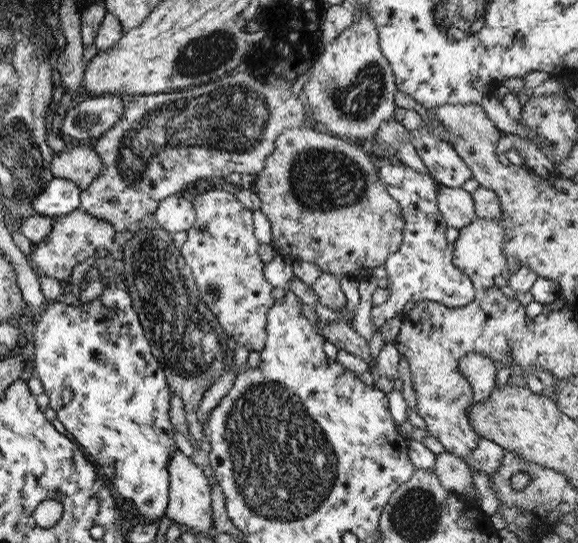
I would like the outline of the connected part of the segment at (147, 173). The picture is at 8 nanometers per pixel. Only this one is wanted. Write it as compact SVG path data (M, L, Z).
M235 73L235 75L223 75L214 78L205 85L198 85L192 88L187 88L178 91L171 91L167 93L132 95L129 100L125 101L123 114L119 118L119 122L115 126L111 126L103 136L94 140L92 148L97 152L100 162L102 163L102 173L97 174L95 179L90 182L89 187L80 190L79 205L80 210L85 210L87 213L93 214L93 217L106 221L113 227L115 231L125 231L130 229L131 225L139 222L148 214L154 213L158 203L169 197L170 195L178 195L187 187L188 183L199 181L199 179L212 179L212 177L225 177L231 173L240 174L248 181L252 176L258 174L264 166L264 158L267 157L274 148L274 141L276 137L285 129L320 129L317 124L309 119L309 104L295 95L291 91L291 83L285 79L279 79L275 85L265 85L255 81L251 75L245 73Z

